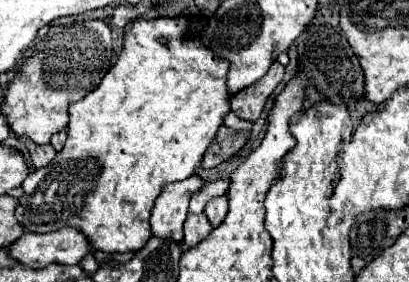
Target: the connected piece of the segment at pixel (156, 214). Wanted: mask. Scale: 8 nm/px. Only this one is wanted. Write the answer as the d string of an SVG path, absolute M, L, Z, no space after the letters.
M194 174L192 178L174 182L164 188L152 210L152 218L150 218L152 236L172 242L184 240L182 224L188 214L188 200L200 186L202 186L202 178Z

